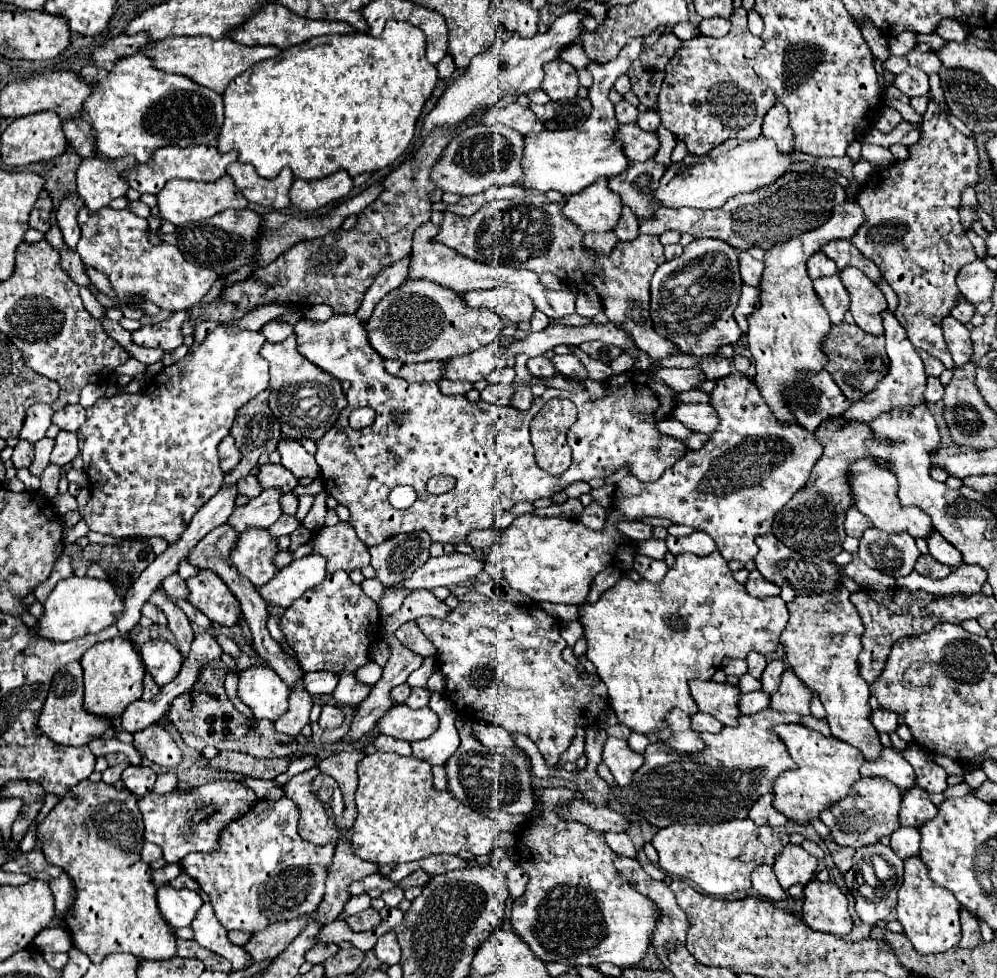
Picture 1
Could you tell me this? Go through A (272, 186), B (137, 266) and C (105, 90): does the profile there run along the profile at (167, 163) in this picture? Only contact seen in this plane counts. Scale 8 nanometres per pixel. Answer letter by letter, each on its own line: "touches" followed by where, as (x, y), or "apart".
A: touches (229, 165)
B: apart
C: touches (174, 145)

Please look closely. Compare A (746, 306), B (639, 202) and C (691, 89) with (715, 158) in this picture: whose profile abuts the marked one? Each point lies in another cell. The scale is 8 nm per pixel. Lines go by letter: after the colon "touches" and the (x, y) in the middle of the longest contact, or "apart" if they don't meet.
A: apart
B: touches (657, 189)
C: touches (724, 141)

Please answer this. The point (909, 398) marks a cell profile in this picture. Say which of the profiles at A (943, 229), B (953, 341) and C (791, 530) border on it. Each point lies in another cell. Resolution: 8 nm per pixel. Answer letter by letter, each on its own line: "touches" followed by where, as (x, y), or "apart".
A: touches (905, 331)
B: apart
C: touches (852, 424)

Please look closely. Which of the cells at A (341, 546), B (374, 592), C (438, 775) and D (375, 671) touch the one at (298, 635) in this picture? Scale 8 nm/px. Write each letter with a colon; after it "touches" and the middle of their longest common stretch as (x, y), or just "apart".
A: touches (338, 570)
B: touches (367, 594)
C: apart
D: touches (360, 678)

